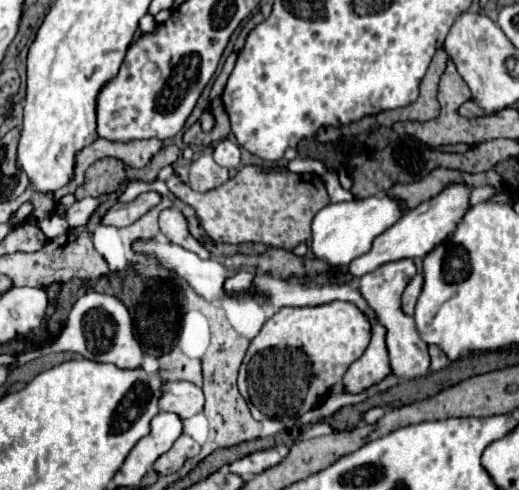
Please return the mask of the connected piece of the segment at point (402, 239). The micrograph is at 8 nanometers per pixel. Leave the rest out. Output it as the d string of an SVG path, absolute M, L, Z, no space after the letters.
M452 184L452 186L444 188L444 192L440 192L440 196L434 196L432 200L426 200L418 208L406 212L396 224L392 224L388 230L384 230L380 236L376 236L370 252L366 252L364 256L352 260L352 264L338 268L338 270L348 272L354 278L360 278L386 262L394 262L394 260L402 260L402 258L424 258L432 248L436 248L440 242L444 242L456 230L456 224L462 220L462 216L470 208L468 196L470 196L470 188L464 184Z

